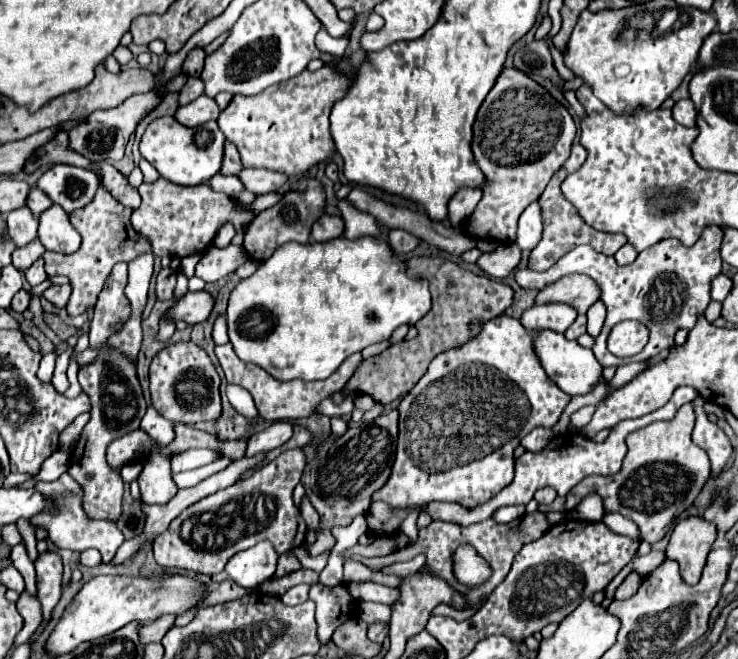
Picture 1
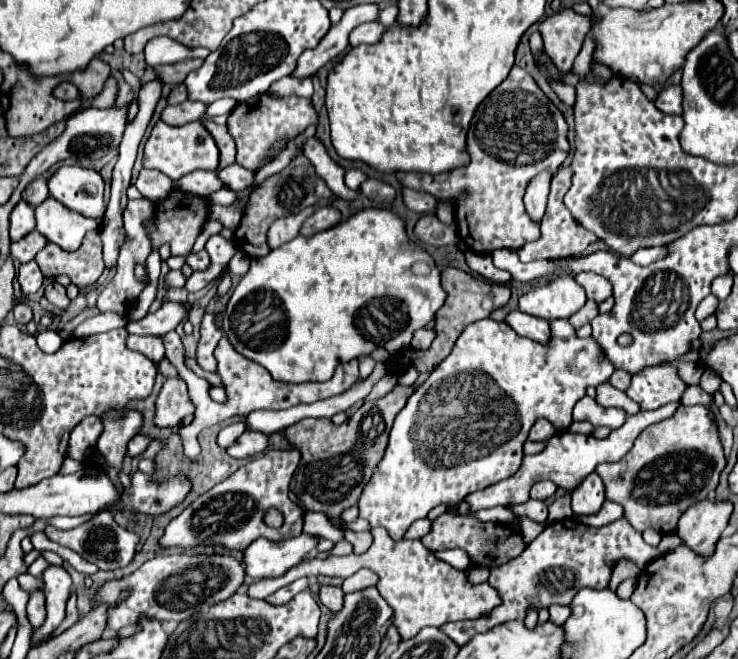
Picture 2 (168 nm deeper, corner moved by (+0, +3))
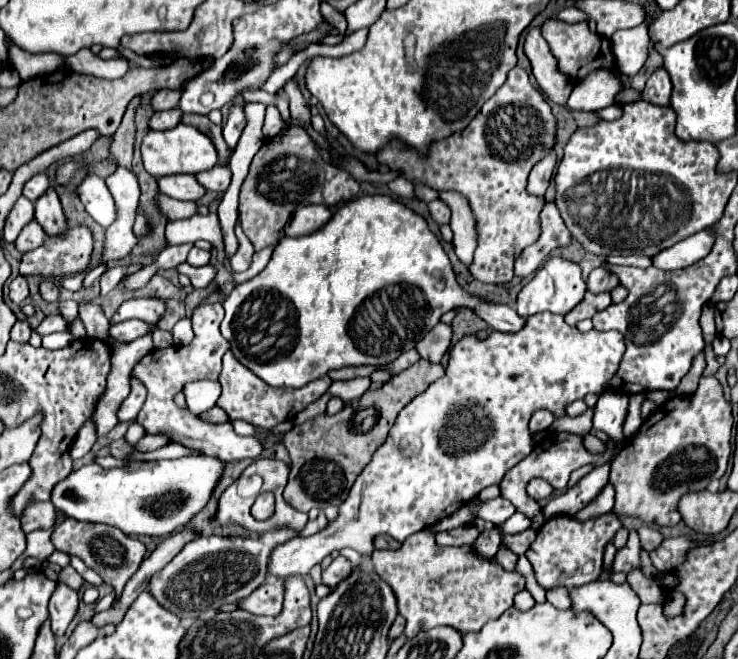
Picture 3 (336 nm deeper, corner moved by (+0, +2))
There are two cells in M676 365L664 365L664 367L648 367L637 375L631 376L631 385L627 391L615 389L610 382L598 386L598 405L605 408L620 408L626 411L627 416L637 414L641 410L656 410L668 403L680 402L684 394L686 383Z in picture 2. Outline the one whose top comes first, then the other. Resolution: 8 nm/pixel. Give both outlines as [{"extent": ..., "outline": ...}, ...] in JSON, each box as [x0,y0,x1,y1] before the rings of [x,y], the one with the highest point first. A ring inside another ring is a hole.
[{"extent":[626,365,686,410],"outline":[[[676,365],[648,367],[631,376],[626,395],[640,404],[641,410],[656,410],[668,403],[680,402],[686,383]]]},{"extent":[598,382,641,416],"outline":[[[610,382],[598,386],[598,405],[605,408],[620,408],[626,411],[627,416],[641,411],[640,404],[634,402],[625,391],[615,389]]]}]

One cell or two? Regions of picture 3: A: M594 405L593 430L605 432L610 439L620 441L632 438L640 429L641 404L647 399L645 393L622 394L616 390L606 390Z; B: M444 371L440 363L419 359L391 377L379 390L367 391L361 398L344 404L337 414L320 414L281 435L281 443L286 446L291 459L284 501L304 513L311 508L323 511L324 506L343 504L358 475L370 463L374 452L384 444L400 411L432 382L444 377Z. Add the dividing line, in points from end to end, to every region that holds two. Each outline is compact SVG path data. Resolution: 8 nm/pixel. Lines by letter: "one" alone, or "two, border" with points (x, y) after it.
A: two, border (629, 397), (625, 416), (621, 423), (621, 432), (625, 438)
B: one

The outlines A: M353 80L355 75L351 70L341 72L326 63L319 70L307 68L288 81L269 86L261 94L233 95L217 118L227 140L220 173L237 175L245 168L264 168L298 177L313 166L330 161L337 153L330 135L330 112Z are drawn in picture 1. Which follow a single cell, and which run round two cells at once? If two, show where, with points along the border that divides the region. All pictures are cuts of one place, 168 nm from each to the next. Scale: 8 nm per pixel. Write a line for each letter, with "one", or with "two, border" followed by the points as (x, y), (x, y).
A: two, border (227, 142), (229, 141), (237, 150), (244, 168)

